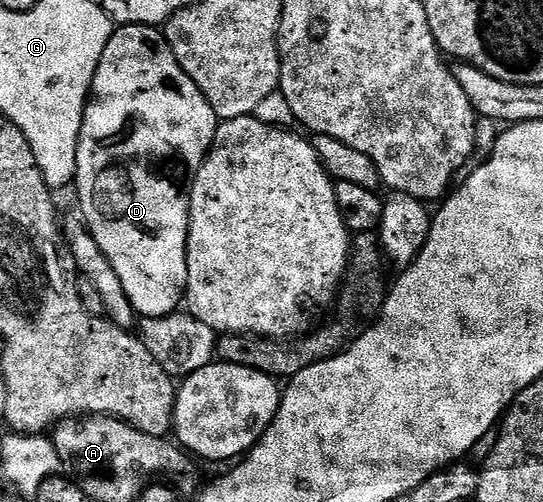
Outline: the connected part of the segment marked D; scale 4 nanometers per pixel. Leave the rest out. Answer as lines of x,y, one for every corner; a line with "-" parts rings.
124,24
112,31
109,42
102,45
97,62
97,74
91,83
91,95
87,109
83,111
81,134
77,146
77,174
73,185
79,191
79,208
82,219
93,234
97,246
109,258
113,270
117,270
117,278
121,278
121,286
125,286
125,294
129,294
129,302
135,307
140,317
149,319
161,318
174,313
184,303
187,290
187,231
189,230
189,210
191,209
191,187
195,176
201,170
211,144
215,140
217,117
205,94
197,90
193,78
181,70
173,50
169,46
166,35
158,27
149,24

